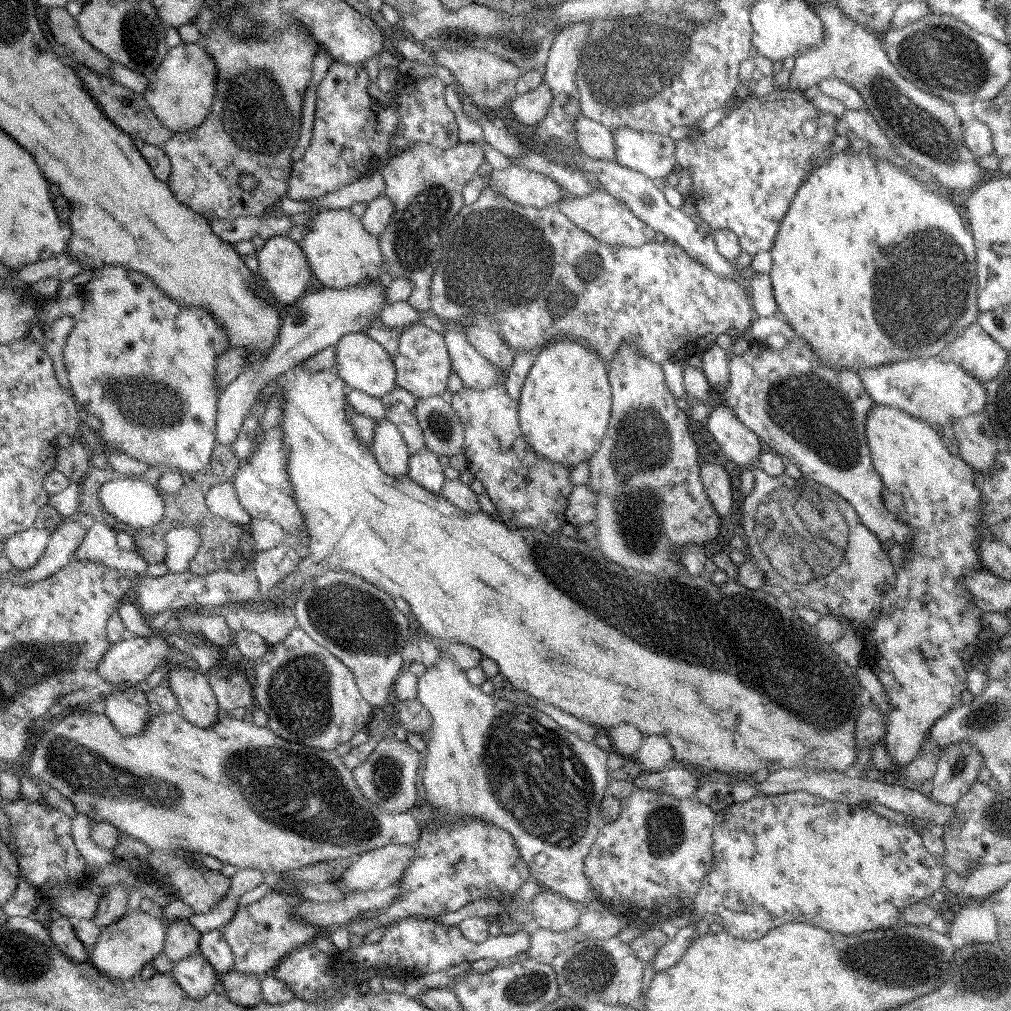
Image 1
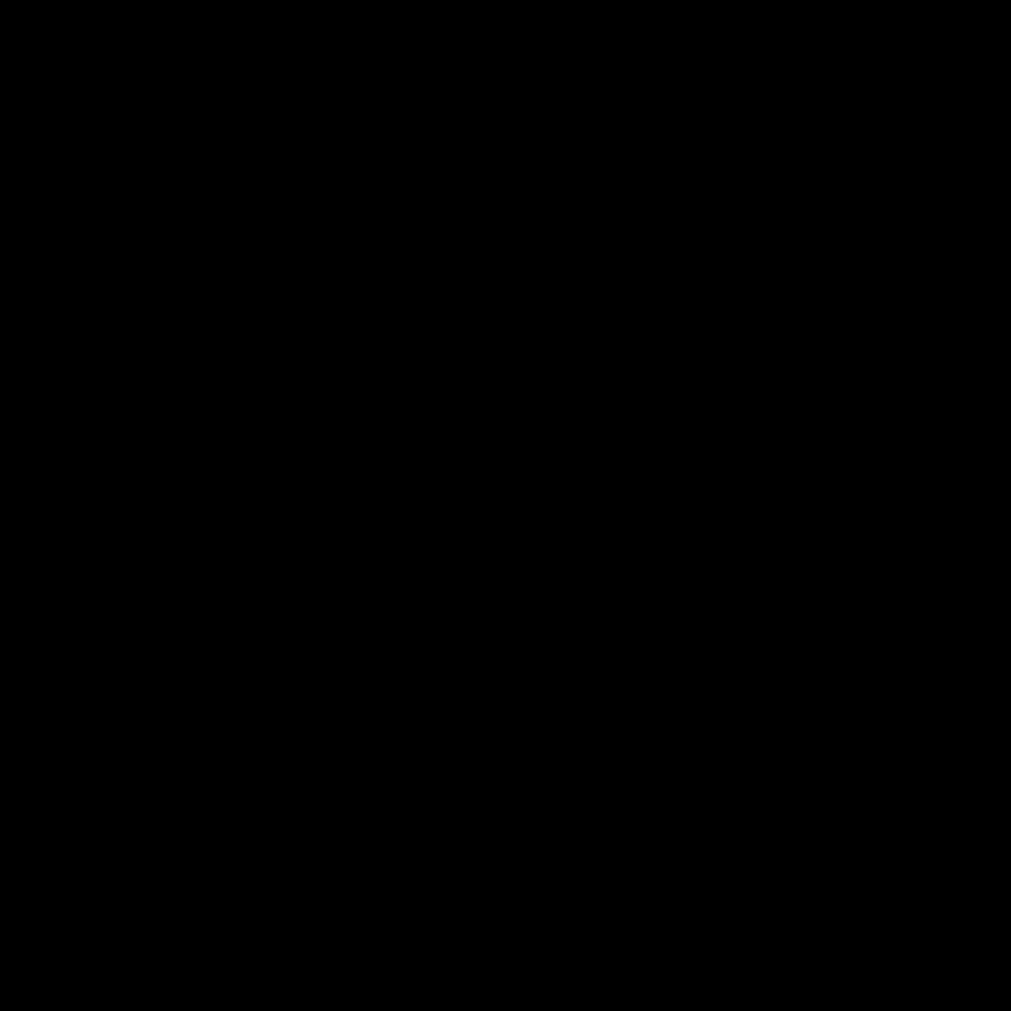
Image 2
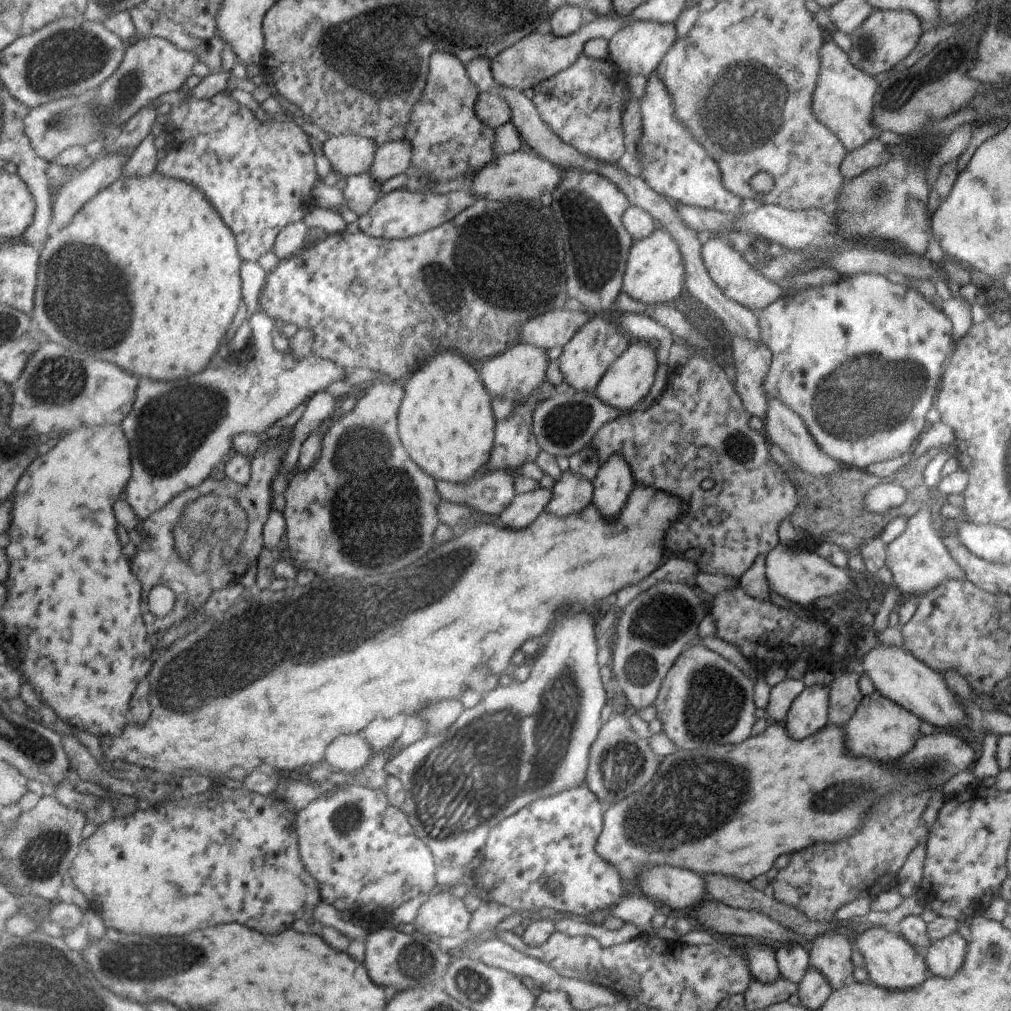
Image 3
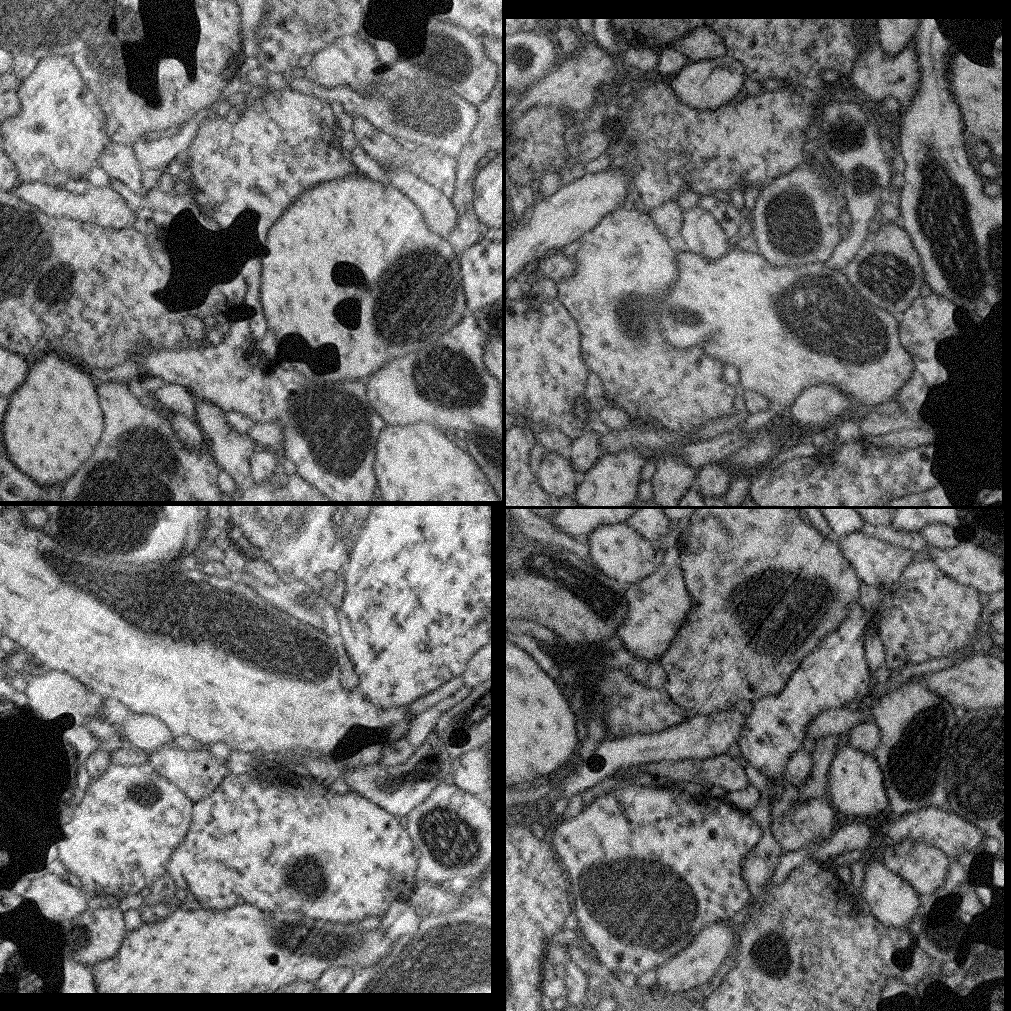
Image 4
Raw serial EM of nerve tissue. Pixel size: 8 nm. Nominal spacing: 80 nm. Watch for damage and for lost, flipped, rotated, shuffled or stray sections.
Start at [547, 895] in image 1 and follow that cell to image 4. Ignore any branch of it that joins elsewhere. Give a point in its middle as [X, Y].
[50, 897]

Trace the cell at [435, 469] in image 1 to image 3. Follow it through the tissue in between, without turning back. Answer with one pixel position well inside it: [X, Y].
[571, 494]

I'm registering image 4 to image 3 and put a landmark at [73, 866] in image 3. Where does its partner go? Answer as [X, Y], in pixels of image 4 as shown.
[416, 847]

